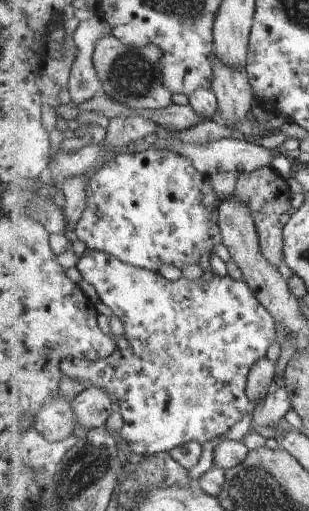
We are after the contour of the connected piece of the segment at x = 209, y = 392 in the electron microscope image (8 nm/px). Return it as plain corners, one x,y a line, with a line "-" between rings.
88,250
77,267
83,279
93,285
99,299
110,307
123,323
123,342
117,351
100,360
67,358
63,373
84,385
84,389
106,390
120,406
124,425
120,430
120,449
142,455
170,452
187,442
203,443
223,437
251,409
247,395
250,373
259,360
269,353
277,341
277,320
258,300
244,279
211,276
211,279
165,279
155,270
140,268
121,261
118,257

